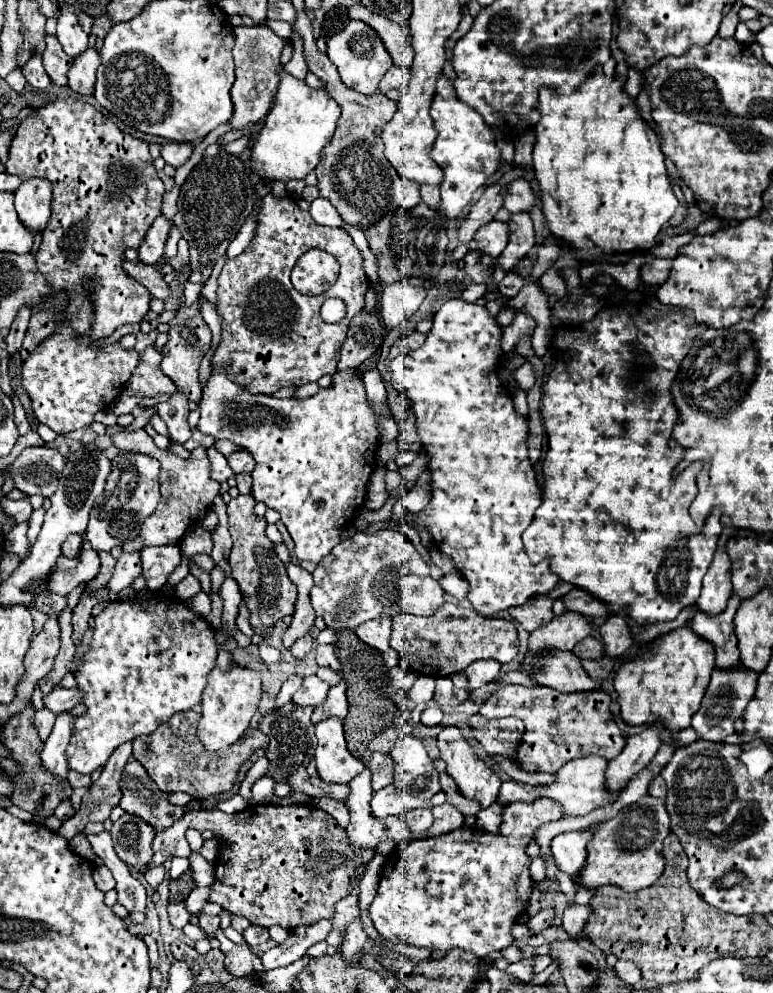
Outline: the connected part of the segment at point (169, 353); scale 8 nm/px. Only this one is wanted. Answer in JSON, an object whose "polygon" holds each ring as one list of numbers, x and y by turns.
{"polygon":[[180,304,176,318,170,322,170,330,168,330,168,344,164,346,166,356,162,360,162,372,166,376,172,378,172,382,178,386,178,390,192,402,200,402,200,394,202,394,202,386,198,380,198,366,204,358,204,354,210,348,210,330,208,326,204,326,204,322,200,322,200,314,196,314,196,304,192,304,190,308,186,308,186,304]]}

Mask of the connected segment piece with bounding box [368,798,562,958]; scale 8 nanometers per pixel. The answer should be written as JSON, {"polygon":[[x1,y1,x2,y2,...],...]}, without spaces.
{"polygon":[[536,798,532,802,512,802,504,806,500,832,484,832,478,828,458,828,442,836,422,838,408,842,406,848,394,850,384,864,378,894,370,904,370,918,376,930,394,944,410,944,426,948,430,952,450,952,454,948,470,952,478,958,486,958,504,950,514,942,512,926,526,912,532,896,534,880,530,876,530,856,526,852,536,830,546,822,562,818,560,802,550,798]]}

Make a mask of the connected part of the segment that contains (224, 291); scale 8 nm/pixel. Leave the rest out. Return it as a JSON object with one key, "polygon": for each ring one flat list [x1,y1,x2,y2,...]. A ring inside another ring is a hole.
{"polygon":[[266,194,262,200,264,200,264,204,262,204,262,212,258,216,258,228,256,228,252,242,246,246,246,250,240,256,228,260,218,276,216,298,218,298,220,314,224,316,224,324,222,324,222,344,214,352,212,362,220,364,220,366,228,366,232,380,242,382,244,386,254,390,254,394,256,392,274,394,284,386,292,386,292,384,300,386,306,382,316,382,324,374,336,372,336,366,340,360,340,348,346,338,348,324,352,322,352,318,358,312,364,310,364,296,368,292,370,282,364,272,362,254,354,246,354,242,346,230,316,224,312,220,310,212,300,210,296,206,294,198,280,200,272,194],[312,248,320,248,320,250,326,250,328,254,332,254,340,264,340,274,338,274,336,284,330,286,324,294,302,296,298,290,294,290,294,286,290,282,290,272,294,268,294,262,306,250,312,250],[330,296,342,298,348,304,348,314,338,324,326,324,320,318,320,306]]}

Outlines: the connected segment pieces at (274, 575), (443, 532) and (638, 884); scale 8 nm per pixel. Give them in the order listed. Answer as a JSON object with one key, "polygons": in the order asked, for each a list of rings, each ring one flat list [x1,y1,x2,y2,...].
{"polygons":[[[236,496,228,504,228,524,230,524,230,536,232,536,232,550,230,550,230,568,234,580,240,584,244,604,250,610,250,624,256,634,260,634,260,628,276,624,280,618,294,614,296,608,296,586,290,582,286,574,286,566,276,556,274,544,266,538,264,530,268,526,264,516,254,514,254,498,248,496]],[[454,298,454,300,448,300,442,304,442,308,434,314,434,320,432,320,432,330,428,332,426,336,426,342,418,348,418,350,412,350,412,352,406,352,406,354,400,354,398,358,394,358,394,364,390,362,390,368,394,368,394,382,398,382,404,392,412,398,414,402,414,412,416,412,416,432,418,432,418,438,420,442,424,444,424,448,430,452,432,460,430,460,430,472,432,472,432,498,428,502,428,506,418,512,418,514,406,514,406,524,416,528,416,530,428,530,432,534,432,540,434,540,434,546,448,554,458,572,470,582,470,592,468,592,468,600,472,602,474,610,484,614,484,616,492,616,500,610,508,610,512,606,520,606,524,604,526,600,534,598,534,596,540,596,540,594,548,594,552,592,554,588,558,588,560,584,560,576,556,576,550,569,550,559,546,558,539,564,532,564,530,558,526,556,524,552,524,546,522,546,522,532,528,528,528,524,532,522,534,518,534,510,540,506,542,502,542,492,540,492,540,486,536,482,536,474,534,474,534,464,530,462,528,458,528,436,530,436,530,428,528,428,528,420,524,416,520,416,516,410,514,410,514,404,512,404,512,398,510,394,504,394,504,388,502,388,502,382,498,378,498,364,500,364,500,358,502,358,502,326,498,326,498,322,490,316,490,312,486,310,486,306,480,306,480,304,468,304,460,298]],[[650,796,650,816,648,810,638,804,636,808,634,806,624,808,618,818,600,822,592,830,592,840,588,842,586,868,576,882,584,888,616,884,626,892,636,892,652,886,664,870,662,840,668,836,668,832,670,832,670,818,662,798]]]}

